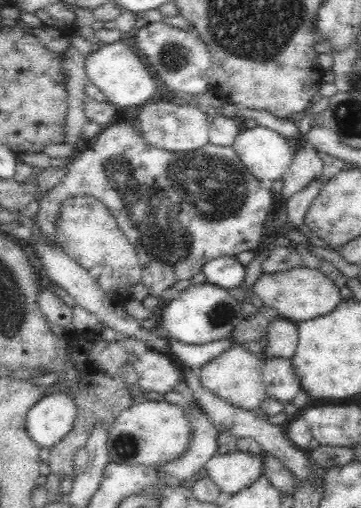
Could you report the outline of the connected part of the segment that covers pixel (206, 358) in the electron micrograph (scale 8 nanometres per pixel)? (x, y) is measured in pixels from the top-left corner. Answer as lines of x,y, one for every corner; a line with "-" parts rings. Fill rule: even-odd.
221,338
206,344
186,344
176,339
169,340
168,353
173,353
175,357
181,359
185,366
201,368
205,363
209,363
213,357
223,353
233,345
233,340

